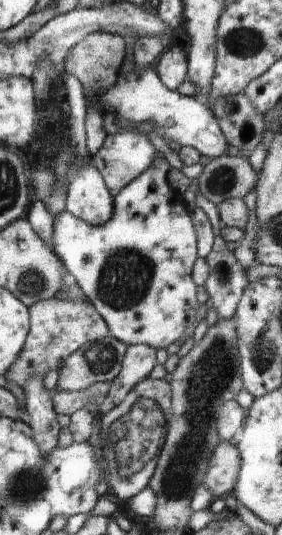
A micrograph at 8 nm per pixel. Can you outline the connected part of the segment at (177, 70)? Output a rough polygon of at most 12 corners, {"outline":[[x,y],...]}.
{"outline":[[168,48],[155,63],[166,88],[188,78],[186,52]]}

